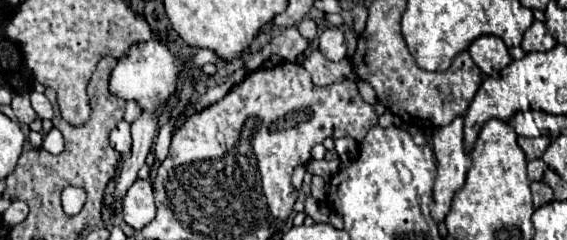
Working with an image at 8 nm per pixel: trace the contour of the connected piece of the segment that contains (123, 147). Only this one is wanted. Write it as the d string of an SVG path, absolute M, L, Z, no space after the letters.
M121 120L111 132L109 132L109 140L111 140L111 146L123 154L123 156L129 156L131 154L131 132L129 132L131 124Z

